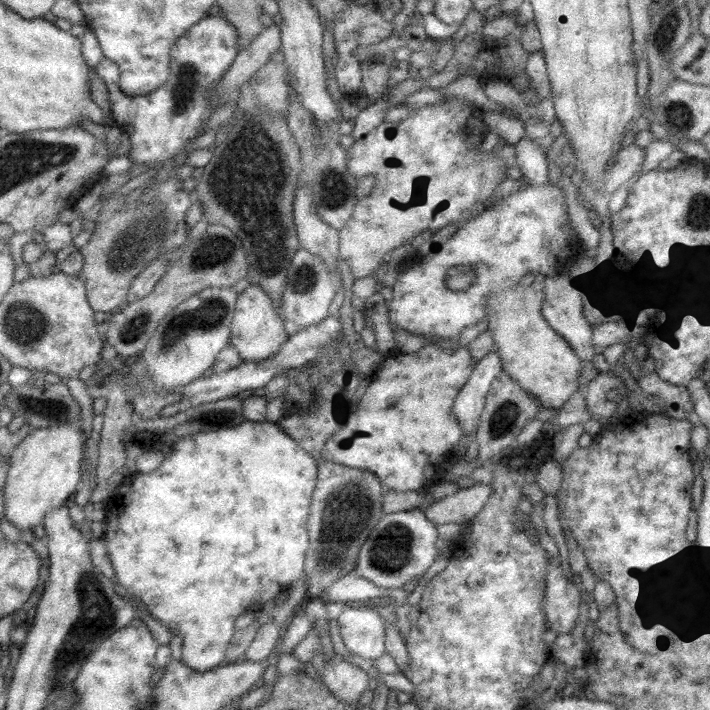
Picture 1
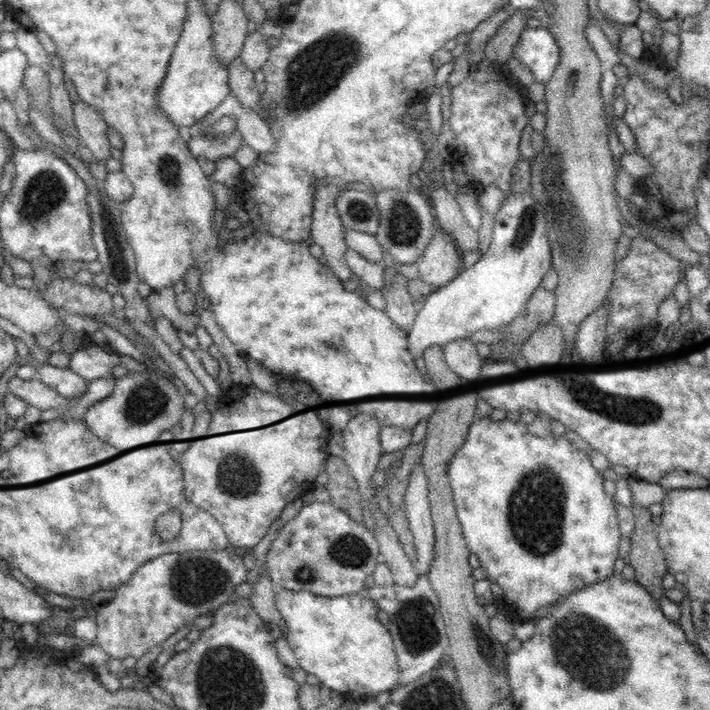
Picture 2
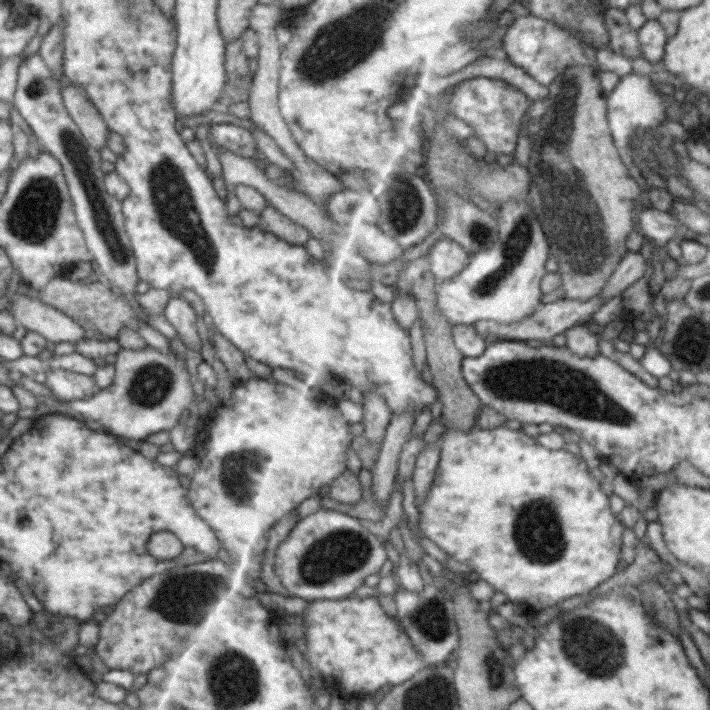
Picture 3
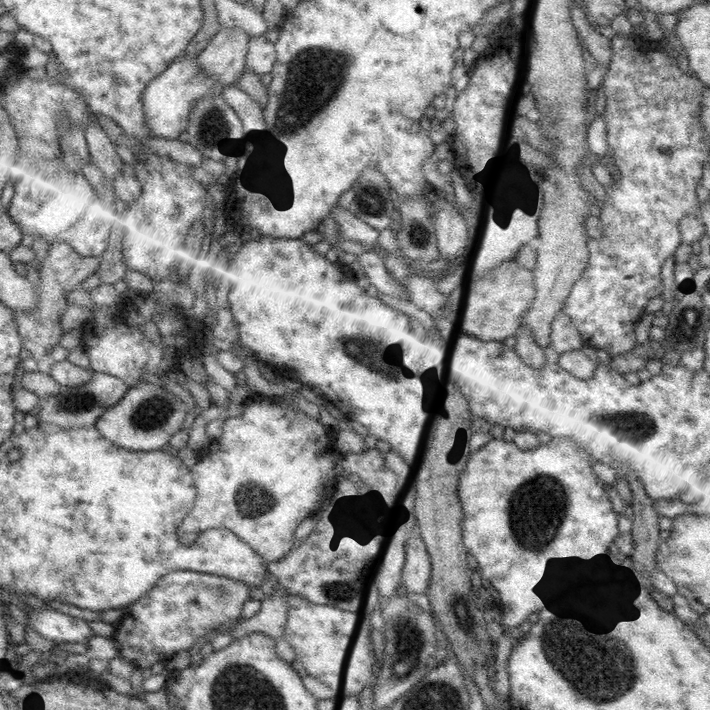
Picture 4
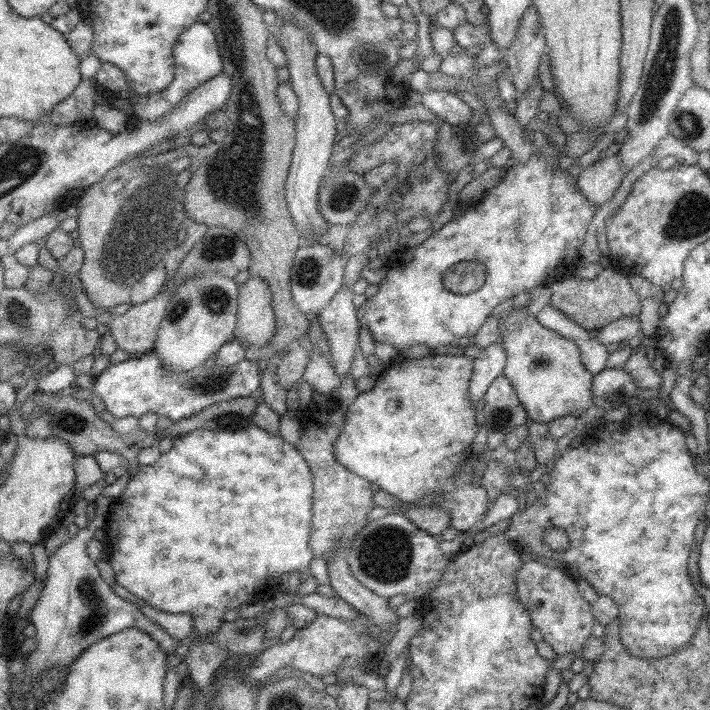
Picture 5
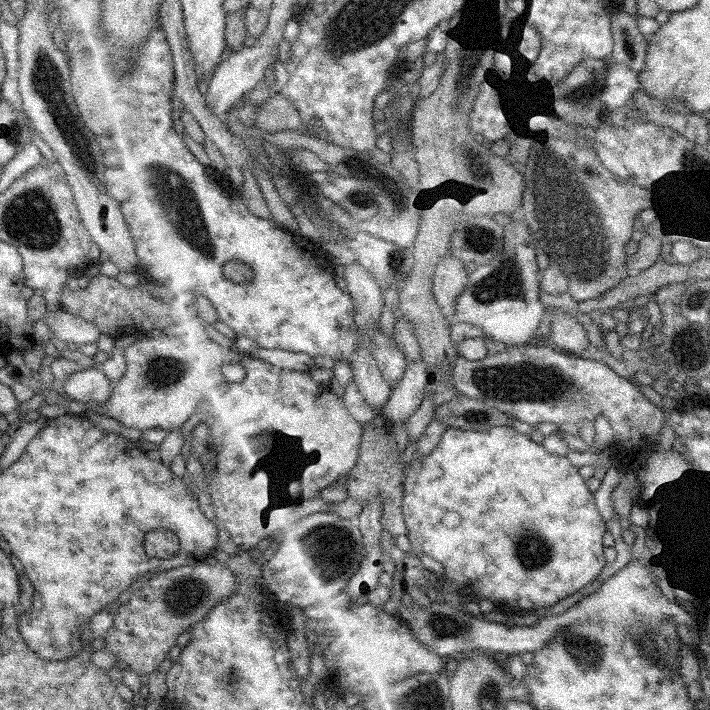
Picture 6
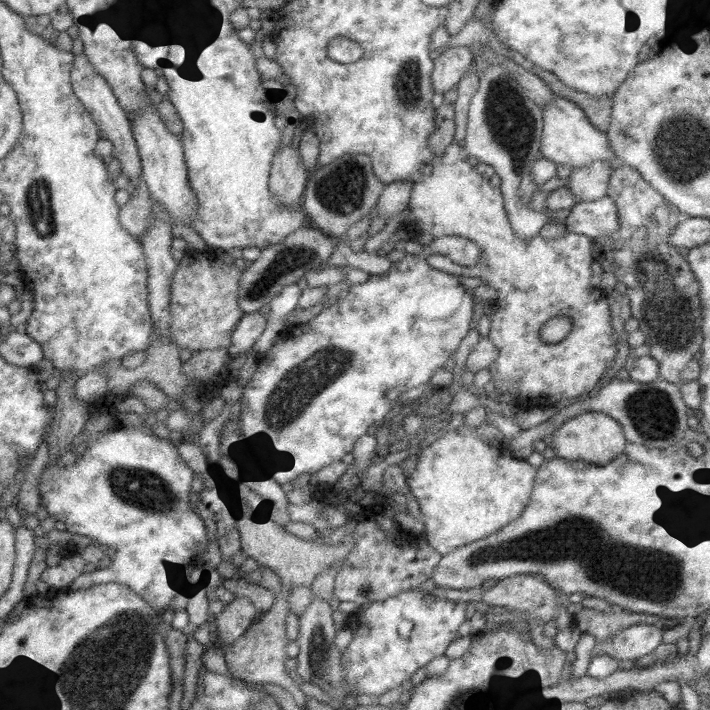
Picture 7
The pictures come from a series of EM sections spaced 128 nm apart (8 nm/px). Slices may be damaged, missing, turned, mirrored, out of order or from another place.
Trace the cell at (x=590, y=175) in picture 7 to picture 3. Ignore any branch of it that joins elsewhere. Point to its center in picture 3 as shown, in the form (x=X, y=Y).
(x=77, y=105)

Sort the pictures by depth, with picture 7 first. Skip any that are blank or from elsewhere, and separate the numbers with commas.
7, 4, 2, 3, 6, 5, 1

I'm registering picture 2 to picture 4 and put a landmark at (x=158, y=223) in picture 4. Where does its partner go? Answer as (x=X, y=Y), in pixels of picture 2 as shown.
(x=157, y=228)

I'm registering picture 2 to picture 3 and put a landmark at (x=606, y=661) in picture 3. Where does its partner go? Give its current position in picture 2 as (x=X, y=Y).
(x=602, y=663)

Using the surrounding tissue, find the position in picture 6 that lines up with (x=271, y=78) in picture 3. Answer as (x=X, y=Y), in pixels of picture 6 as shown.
(x=272, y=68)

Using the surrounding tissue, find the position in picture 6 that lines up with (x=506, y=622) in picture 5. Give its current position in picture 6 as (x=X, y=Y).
(x=205, y=626)

